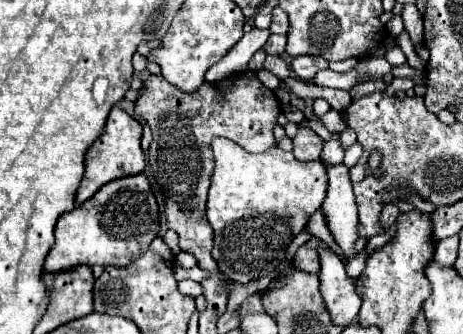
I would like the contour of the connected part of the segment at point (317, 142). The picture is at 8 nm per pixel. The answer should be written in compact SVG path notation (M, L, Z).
M298 125L298 133L292 139L292 143L294 143L292 153L300 161L316 161L316 159L320 159L320 151L322 151L324 141L310 127Z

